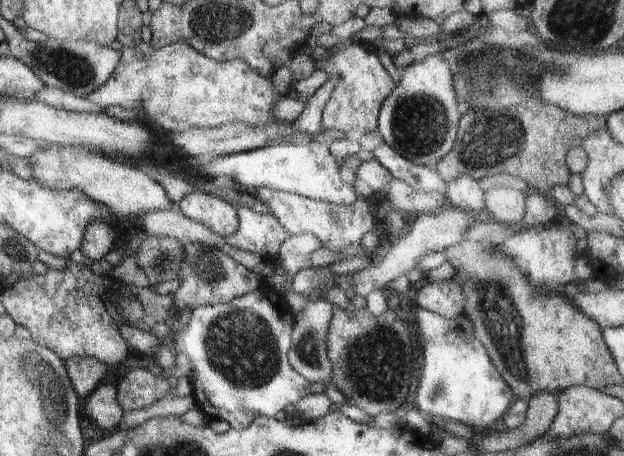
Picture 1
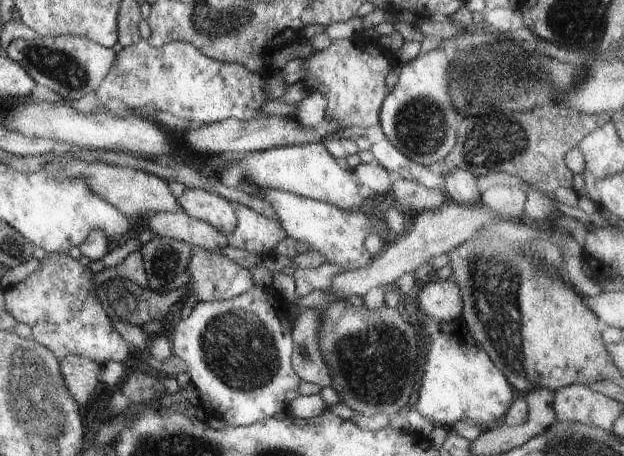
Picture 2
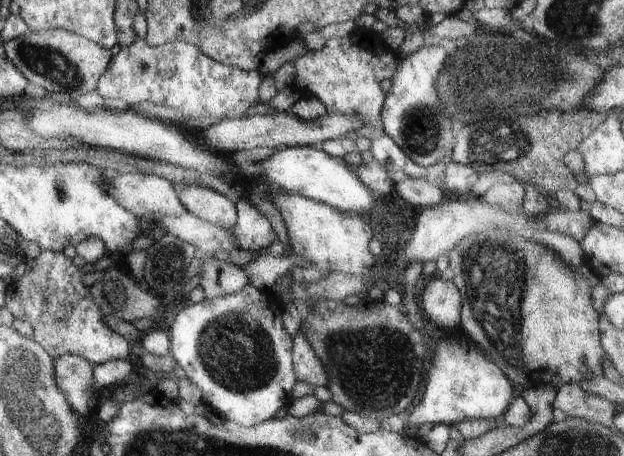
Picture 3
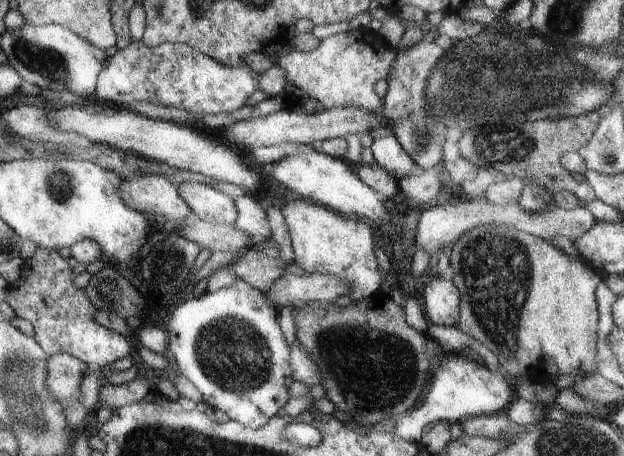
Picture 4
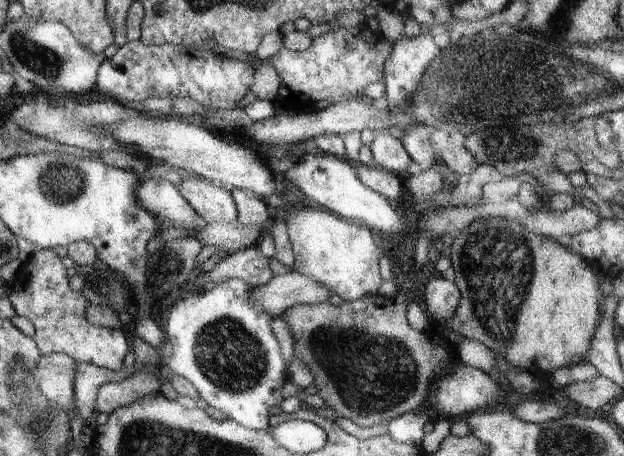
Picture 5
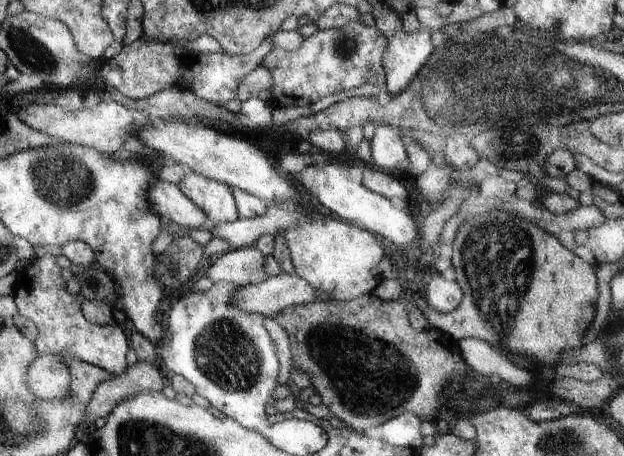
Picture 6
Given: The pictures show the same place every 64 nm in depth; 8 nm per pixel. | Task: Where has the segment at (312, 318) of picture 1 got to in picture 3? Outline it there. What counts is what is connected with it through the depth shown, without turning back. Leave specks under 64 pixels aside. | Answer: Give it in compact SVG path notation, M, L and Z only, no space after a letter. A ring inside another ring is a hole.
M303 334L293 336L291 360L293 360L293 374L295 374L297 382L307 382L313 388L327 386L327 372L323 370L321 362L317 360L315 352L311 350L311 346Z

